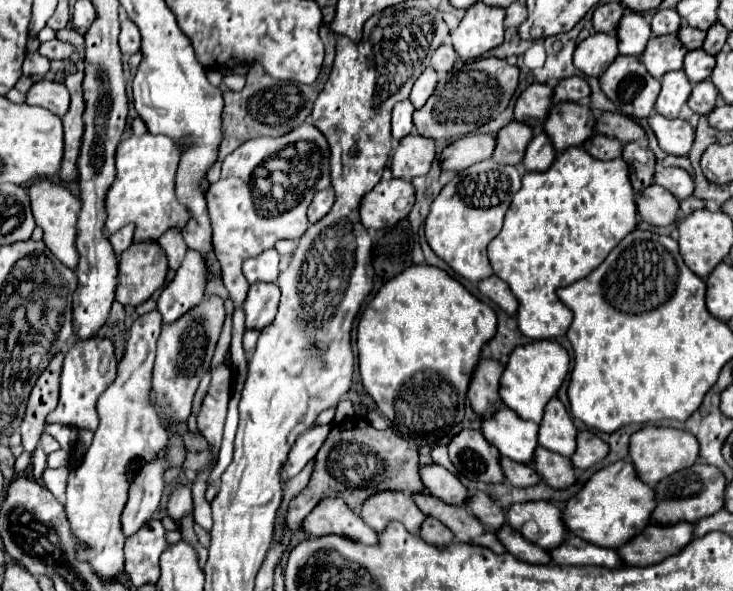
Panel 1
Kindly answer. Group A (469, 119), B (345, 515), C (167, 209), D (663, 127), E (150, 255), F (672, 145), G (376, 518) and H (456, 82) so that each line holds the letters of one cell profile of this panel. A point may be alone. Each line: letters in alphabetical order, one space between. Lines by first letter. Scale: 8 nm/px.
A H
B
C
D F
E
G

